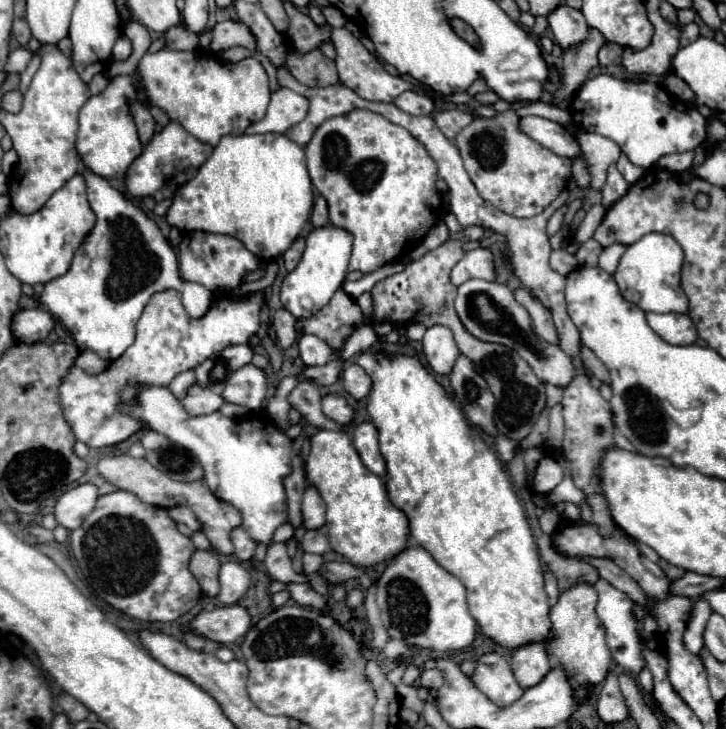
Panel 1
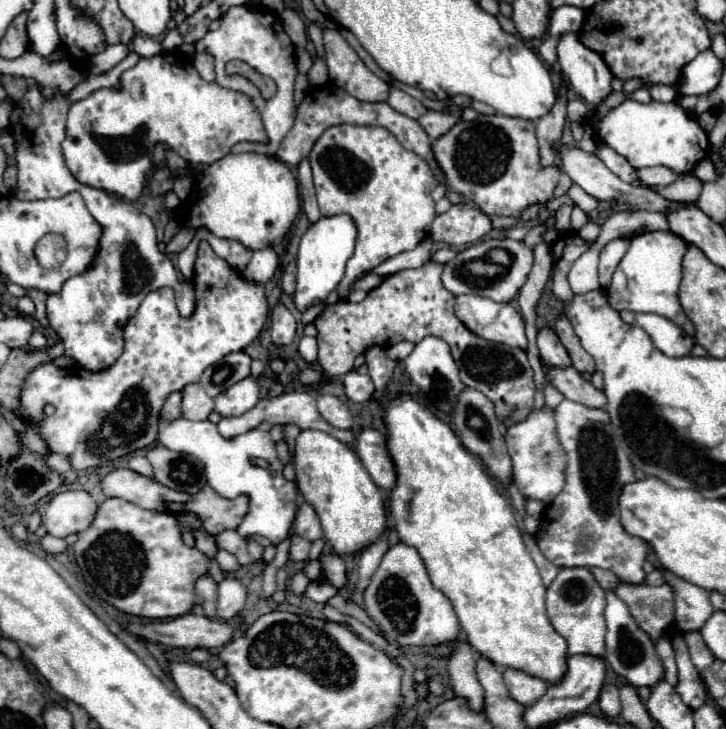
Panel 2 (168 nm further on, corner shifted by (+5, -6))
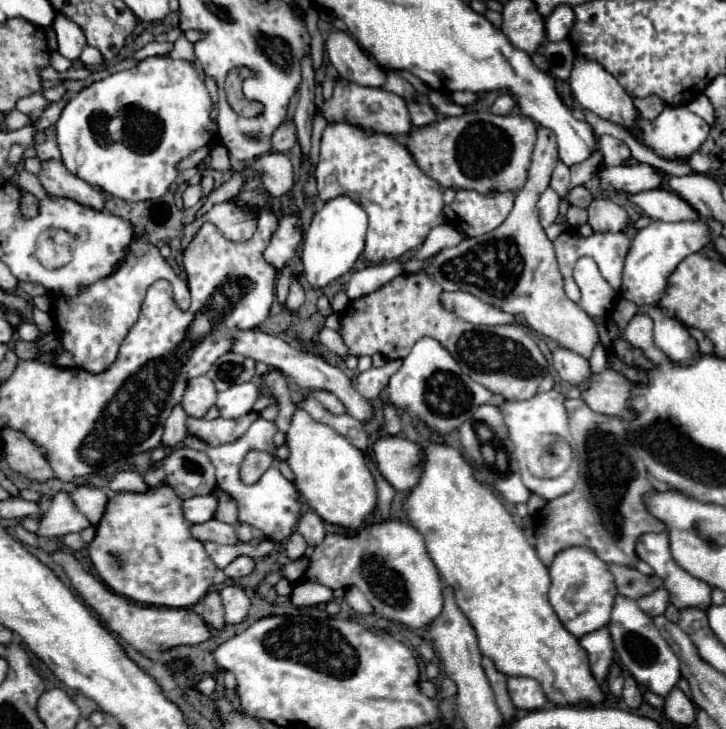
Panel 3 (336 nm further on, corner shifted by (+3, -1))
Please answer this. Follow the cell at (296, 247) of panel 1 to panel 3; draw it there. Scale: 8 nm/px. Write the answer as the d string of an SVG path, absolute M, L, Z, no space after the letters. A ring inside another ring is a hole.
M294 280L292 286L290 286L290 294L288 294L288 298L286 298L286 308L288 308L290 312L296 312L302 304L304 304L304 290L302 290L300 282Z

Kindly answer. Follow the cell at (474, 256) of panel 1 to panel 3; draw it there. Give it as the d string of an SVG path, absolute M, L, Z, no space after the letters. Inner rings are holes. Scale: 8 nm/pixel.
M540 126L532 154L532 164L528 168L528 180L524 188L516 192L516 202L506 222L490 234L464 238L464 242L460 242L458 246L440 250L428 262L424 274L438 282L442 290L470 292L482 302L516 316L530 330L548 336L562 348L590 358L598 342L596 324L576 302L572 302L564 294L564 280L558 270L552 242L548 240L544 228L538 222L536 202L550 184L556 160L558 146L554 142L554 134Z

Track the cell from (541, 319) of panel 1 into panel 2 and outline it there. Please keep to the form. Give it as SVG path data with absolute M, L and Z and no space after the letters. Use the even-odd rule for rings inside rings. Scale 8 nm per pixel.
M542 327L538 331L536 343L538 343L538 349L540 349L540 357L548 365L554 365L554 367L568 367L570 365L570 359L568 359L564 345L560 343L558 335L550 327Z

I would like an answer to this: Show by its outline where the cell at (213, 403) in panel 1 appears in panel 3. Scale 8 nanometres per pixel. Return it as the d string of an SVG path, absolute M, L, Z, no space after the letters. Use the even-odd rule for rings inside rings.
M198 376L188 382L188 388L182 398L182 408L188 416L202 418L210 406L216 404L216 388L208 376Z

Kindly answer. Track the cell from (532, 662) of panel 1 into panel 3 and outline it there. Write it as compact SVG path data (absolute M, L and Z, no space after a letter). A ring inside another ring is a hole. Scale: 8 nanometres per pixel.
M508 678L508 692L518 710L538 710L548 702L540 684L532 678Z

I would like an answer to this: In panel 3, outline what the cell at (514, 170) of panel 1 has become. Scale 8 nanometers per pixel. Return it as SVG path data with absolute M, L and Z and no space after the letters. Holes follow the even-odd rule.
M488 110L464 112L456 118L440 118L428 126L414 128L404 136L404 144L418 168L434 178L442 188L476 190L486 194L494 186L518 192L526 182L530 154L536 142L536 124L522 116L496 116Z

